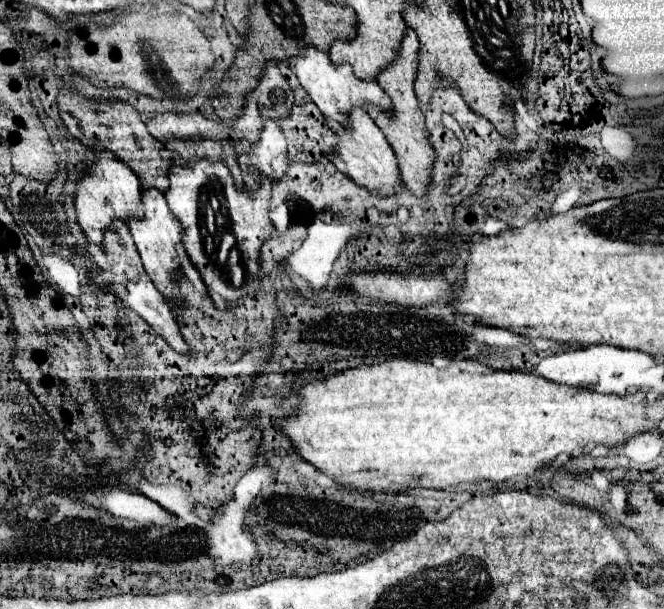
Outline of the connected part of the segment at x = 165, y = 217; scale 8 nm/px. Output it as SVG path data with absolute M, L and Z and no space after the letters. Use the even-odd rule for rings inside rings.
M143 190L141 192L141 204L145 210L145 218L131 220L131 236L135 240L135 246L139 250L139 256L143 260L143 266L147 274L151 276L157 290L165 296L165 300L175 302L179 306L185 306L181 300L181 294L175 286L175 280L179 278L179 270L183 268L183 258L177 252L177 244L181 244L181 232L179 232L179 220L171 216L171 210L167 208L165 196L159 190Z

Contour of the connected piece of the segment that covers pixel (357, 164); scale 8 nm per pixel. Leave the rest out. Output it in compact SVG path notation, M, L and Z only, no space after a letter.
M353 108L349 122L351 122L351 128L339 130L339 148L337 148L339 160L343 162L351 180L355 180L357 184L363 184L363 188L371 188L379 192L379 196L385 196L387 192L391 192L391 188L395 188L395 184L399 184L399 178L401 178L397 158L393 156L395 152L387 142L387 138L383 136L383 132L377 128L377 124L371 120L371 116L363 108Z

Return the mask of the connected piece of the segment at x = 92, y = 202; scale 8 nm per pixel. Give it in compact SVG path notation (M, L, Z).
M99 152L97 162L85 170L83 180L77 184L77 196L75 196L75 208L79 226L87 234L87 238L103 248L103 232L113 228L115 220L127 222L127 216L139 208L139 178L133 170L129 170L123 162L119 162L111 152Z

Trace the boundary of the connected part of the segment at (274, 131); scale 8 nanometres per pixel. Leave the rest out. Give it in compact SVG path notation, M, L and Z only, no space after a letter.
M265 120L265 128L261 132L259 142L251 146L249 154L239 156L239 166L241 170L253 166L255 170L261 170L261 174L267 176L271 182L275 182L285 176L287 164L289 164L287 140L277 122Z

